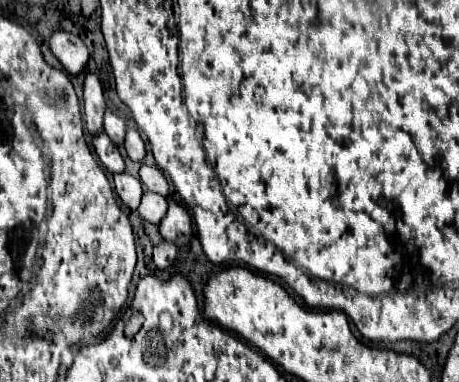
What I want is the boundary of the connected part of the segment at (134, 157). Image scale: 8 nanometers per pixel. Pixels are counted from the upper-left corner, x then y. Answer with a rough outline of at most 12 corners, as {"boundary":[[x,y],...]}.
{"boundary":[[135,127],[127,129],[125,151],[131,161],[143,161],[145,143]]}

